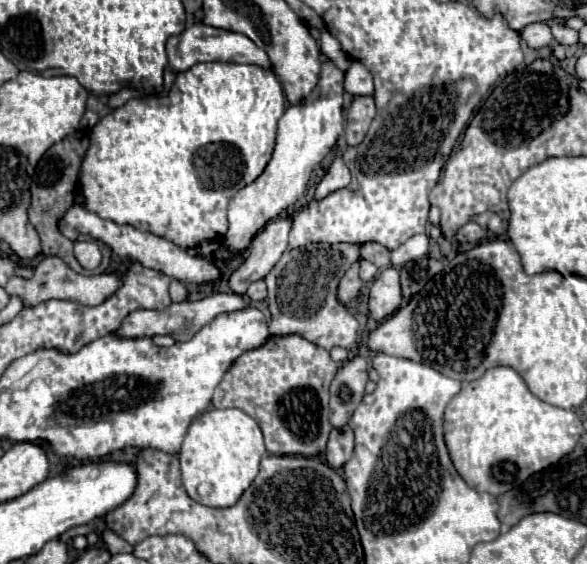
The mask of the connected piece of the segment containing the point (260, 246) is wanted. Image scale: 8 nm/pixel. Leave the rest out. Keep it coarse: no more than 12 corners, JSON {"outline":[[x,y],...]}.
{"outline":[[290,219],[270,221],[228,287],[244,295],[288,247]]}

